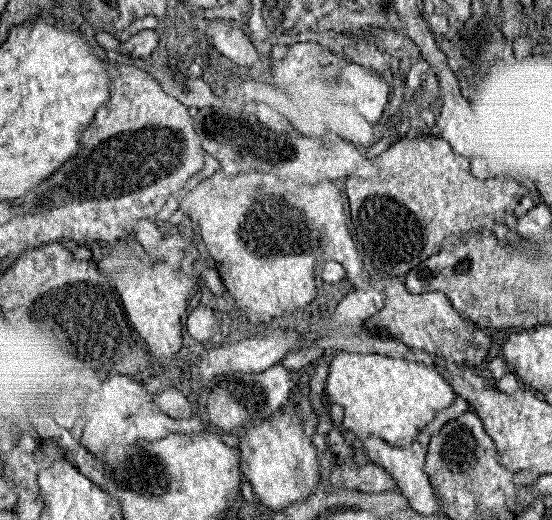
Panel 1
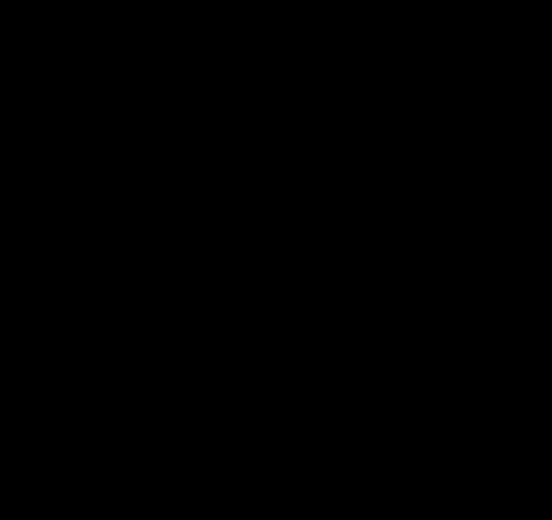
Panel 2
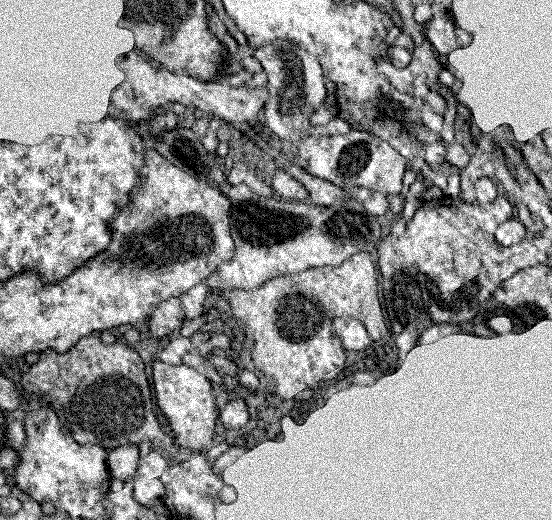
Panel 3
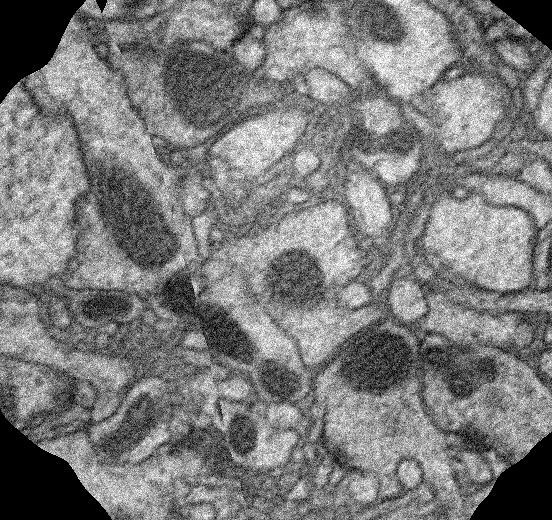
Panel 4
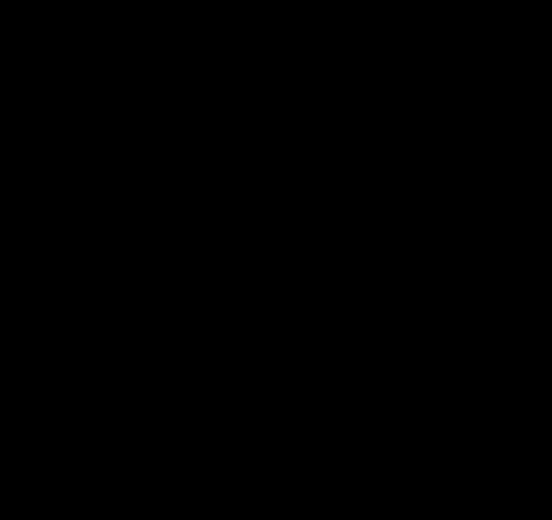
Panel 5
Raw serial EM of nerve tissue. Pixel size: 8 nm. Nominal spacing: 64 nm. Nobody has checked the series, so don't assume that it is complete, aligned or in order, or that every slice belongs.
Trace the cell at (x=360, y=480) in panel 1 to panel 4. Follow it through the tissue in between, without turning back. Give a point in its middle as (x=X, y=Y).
(x=536, y=173)

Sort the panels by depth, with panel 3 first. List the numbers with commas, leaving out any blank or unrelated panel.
3, 4, 1

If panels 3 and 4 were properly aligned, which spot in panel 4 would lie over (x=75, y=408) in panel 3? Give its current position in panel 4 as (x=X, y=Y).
(x=177, y=66)

